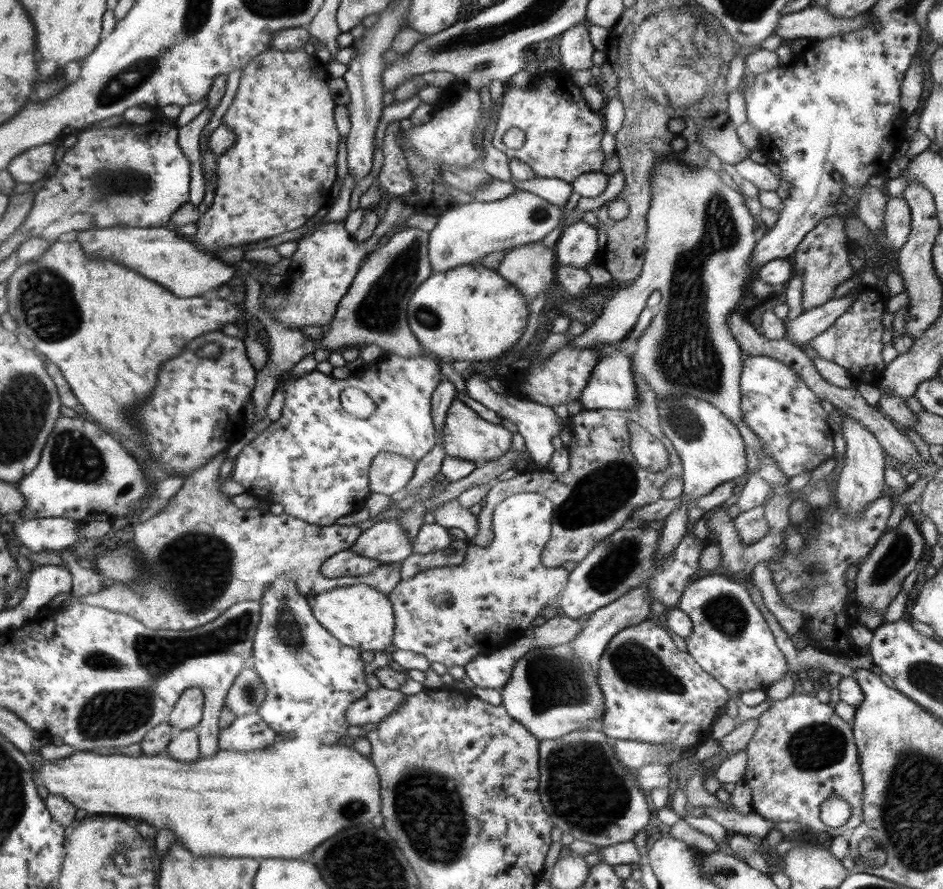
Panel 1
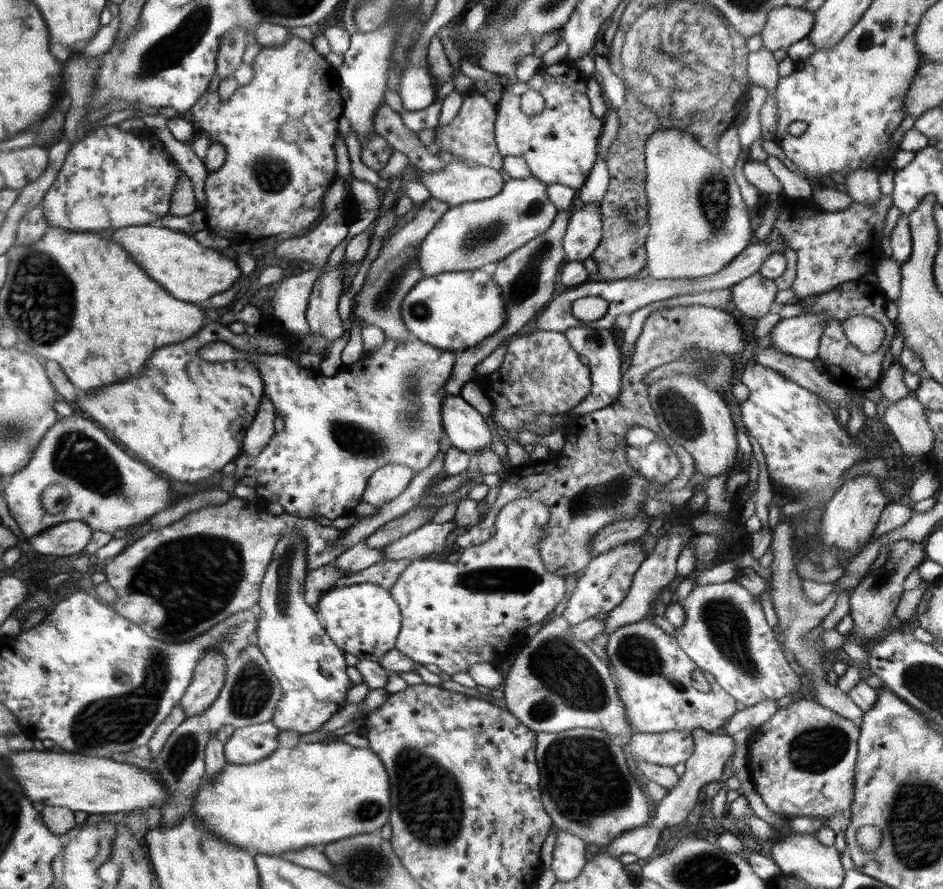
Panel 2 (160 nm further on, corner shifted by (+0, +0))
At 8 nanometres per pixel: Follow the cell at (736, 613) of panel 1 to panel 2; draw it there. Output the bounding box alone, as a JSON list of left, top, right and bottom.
[674,580,800,707]

